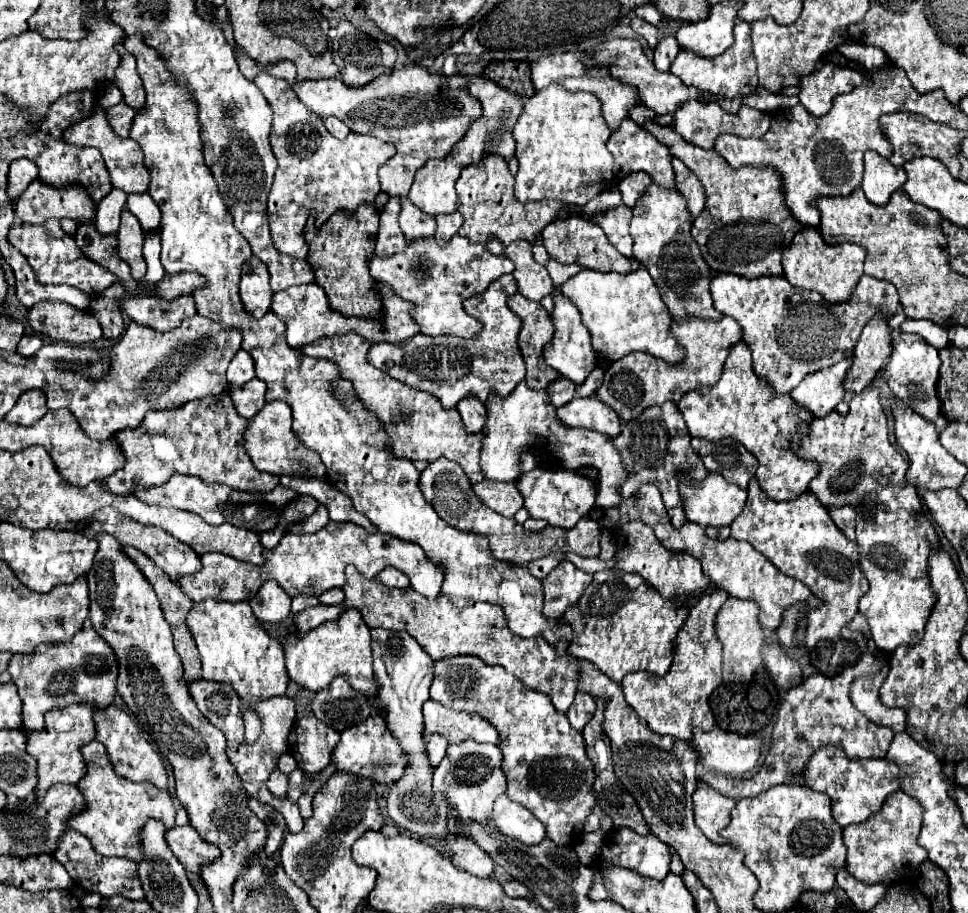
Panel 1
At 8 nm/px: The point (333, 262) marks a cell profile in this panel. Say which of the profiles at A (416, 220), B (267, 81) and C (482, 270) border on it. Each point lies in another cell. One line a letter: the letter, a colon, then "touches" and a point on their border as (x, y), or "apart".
A: apart
B: touches (325, 221)
C: touches (370, 272)

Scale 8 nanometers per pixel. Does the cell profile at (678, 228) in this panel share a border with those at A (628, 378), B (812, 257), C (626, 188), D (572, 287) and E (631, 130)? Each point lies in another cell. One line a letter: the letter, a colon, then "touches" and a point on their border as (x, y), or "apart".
A: touches (698, 317)
B: apart
C: touches (641, 194)
D: touches (658, 289)
E: touches (663, 185)

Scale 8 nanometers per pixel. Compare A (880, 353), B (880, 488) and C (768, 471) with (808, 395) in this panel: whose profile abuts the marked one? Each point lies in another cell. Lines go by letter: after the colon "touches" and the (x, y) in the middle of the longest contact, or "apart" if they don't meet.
A: touches (846, 376)
B: touches (825, 415)
C: touches (803, 404)

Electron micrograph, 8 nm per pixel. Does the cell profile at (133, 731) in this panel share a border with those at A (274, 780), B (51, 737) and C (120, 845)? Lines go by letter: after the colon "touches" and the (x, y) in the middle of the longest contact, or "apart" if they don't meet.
A: apart
B: touches (95, 722)
C: touches (122, 775)

